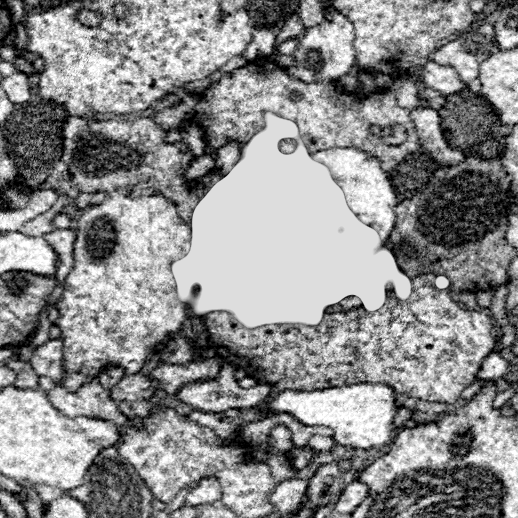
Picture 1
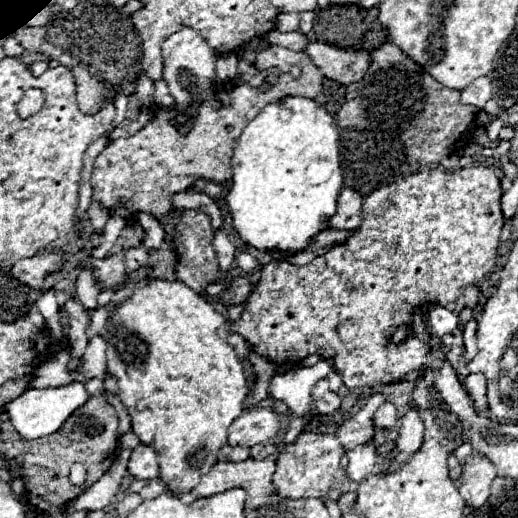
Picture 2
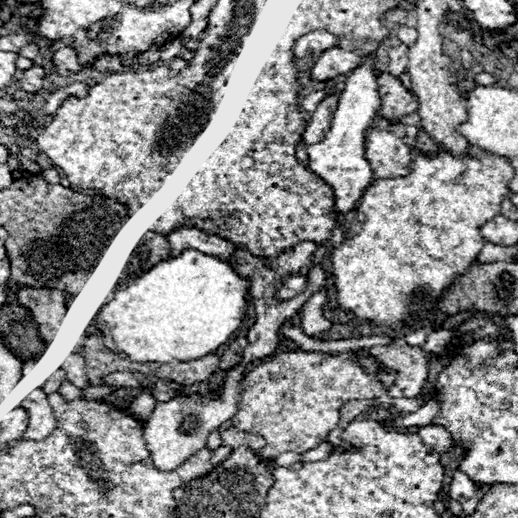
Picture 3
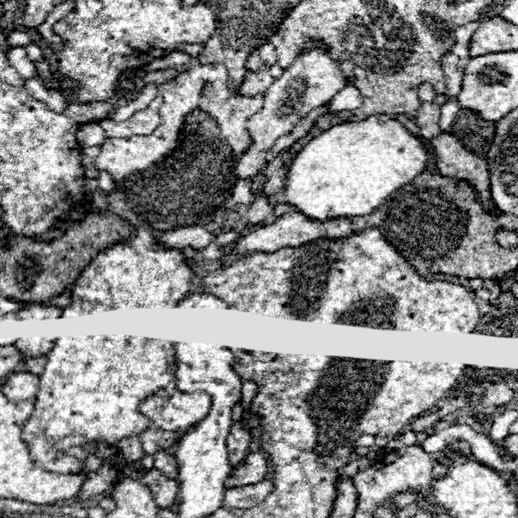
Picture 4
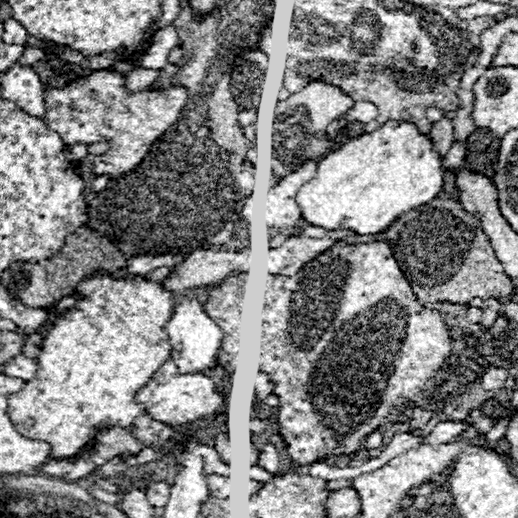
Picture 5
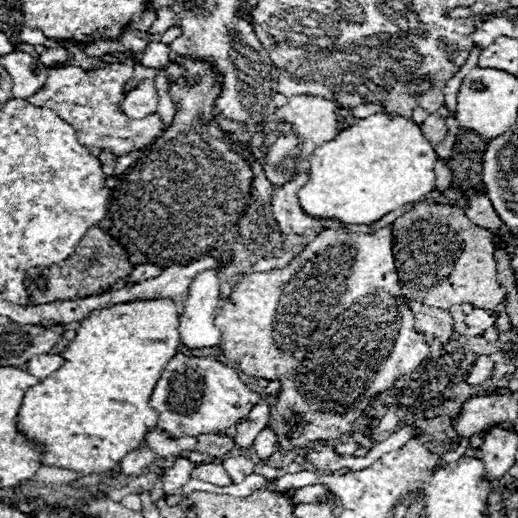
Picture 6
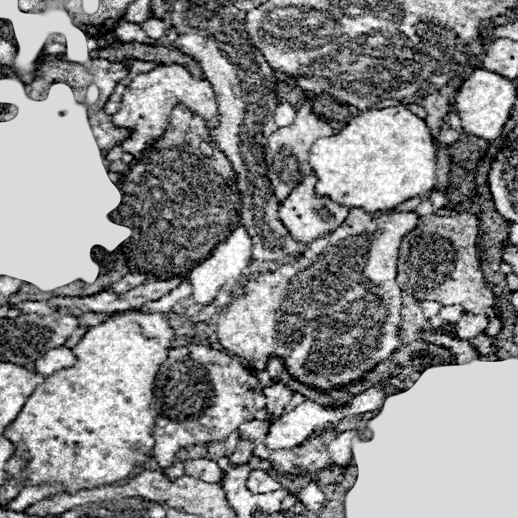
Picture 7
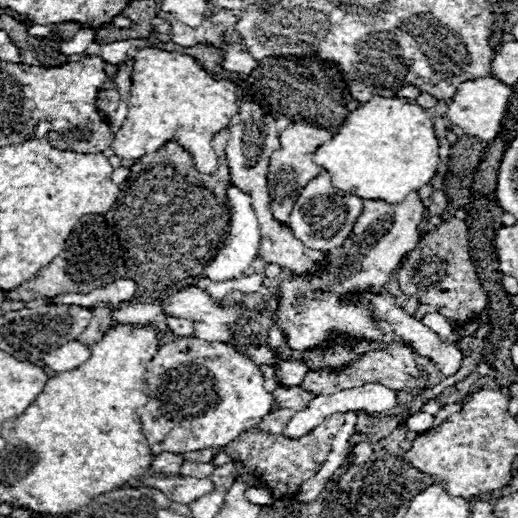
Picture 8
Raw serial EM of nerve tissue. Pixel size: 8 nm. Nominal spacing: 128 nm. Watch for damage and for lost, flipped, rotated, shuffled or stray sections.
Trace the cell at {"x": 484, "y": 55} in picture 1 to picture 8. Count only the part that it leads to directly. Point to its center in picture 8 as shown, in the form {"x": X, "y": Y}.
{"x": 510, "y": 64}

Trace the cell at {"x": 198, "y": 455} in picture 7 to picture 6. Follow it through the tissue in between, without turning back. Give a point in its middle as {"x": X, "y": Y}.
{"x": 157, "y": 440}

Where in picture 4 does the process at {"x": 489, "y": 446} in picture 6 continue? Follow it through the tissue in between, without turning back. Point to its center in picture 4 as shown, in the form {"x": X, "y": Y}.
{"x": 514, "y": 444}

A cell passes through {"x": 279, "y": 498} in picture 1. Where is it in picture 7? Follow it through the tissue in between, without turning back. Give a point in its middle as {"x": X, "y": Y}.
{"x": 206, "y": 469}

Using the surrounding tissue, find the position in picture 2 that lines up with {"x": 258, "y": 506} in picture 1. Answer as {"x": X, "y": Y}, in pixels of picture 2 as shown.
{"x": 409, "y": 456}

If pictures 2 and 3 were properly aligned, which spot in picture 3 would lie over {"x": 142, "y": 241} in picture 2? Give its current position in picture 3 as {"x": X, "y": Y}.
{"x": 328, "y": 364}

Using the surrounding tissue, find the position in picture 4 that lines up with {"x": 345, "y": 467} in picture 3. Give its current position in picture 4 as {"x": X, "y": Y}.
{"x": 144, "y": 63}

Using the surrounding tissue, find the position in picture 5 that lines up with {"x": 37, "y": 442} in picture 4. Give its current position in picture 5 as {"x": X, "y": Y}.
{"x": 25, "y": 415}

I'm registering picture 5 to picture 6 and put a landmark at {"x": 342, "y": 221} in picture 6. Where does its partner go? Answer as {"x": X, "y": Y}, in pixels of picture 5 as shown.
{"x": 351, "y": 221}

